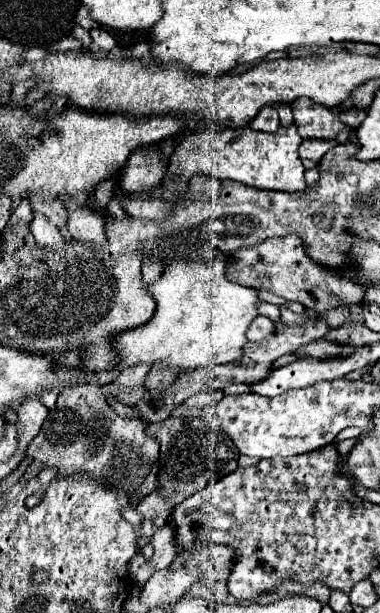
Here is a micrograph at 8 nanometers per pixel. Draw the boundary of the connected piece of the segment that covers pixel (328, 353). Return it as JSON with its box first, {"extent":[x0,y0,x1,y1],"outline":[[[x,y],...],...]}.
{"extent":[297,340,355,358],"outline":[[[315,340],[315,342],[299,348],[297,352],[303,356],[309,356],[309,358],[333,358],[333,356],[347,356],[347,354],[355,352],[355,348],[335,346],[335,344],[323,342],[323,340]]]}

